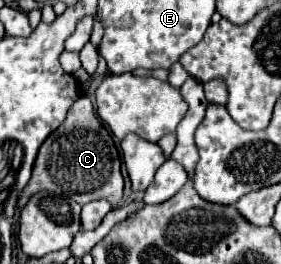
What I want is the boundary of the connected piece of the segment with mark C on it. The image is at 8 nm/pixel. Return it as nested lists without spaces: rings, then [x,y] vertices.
[[[81,97],[69,111],[67,119],[59,129],[55,129],[39,149],[39,155],[33,165],[33,175],[27,187],[23,189],[17,207],[21,209],[37,191],[63,193],[65,197],[75,199],[79,205],[85,205],[95,199],[107,199],[113,207],[123,197],[123,177],[121,177],[121,159],[115,147],[111,133],[97,119],[93,103],[89,97]]]

